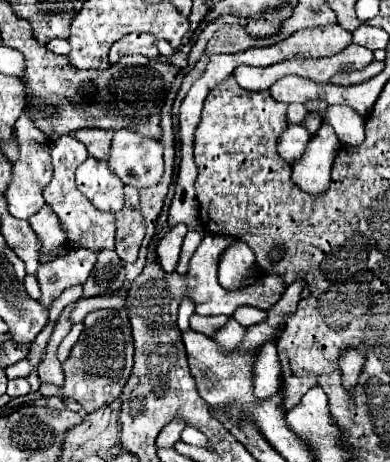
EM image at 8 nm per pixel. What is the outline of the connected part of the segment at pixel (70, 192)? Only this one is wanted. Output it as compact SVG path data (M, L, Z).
M60 136L52 142L50 148L52 156L52 168L54 176L50 184L44 188L44 200L58 216L62 230L66 232L66 244L74 250L86 248L92 252L100 252L102 248L114 250L114 214L112 212L100 212L96 210L88 198L84 198L82 192L78 192L74 182L74 170L88 158L88 150L82 142L78 142L74 136Z

